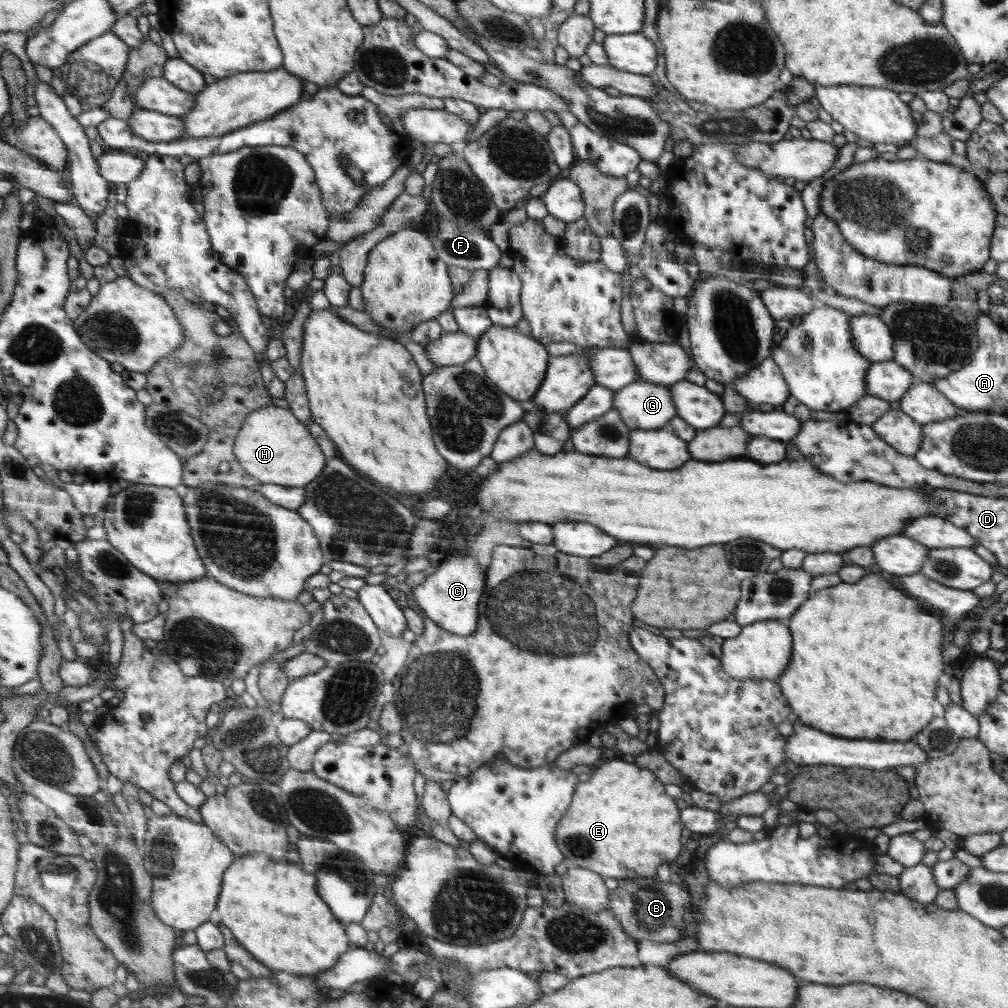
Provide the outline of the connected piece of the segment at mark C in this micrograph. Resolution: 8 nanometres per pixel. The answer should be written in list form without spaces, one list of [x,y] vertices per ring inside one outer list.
[[[454,556],[454,558],[448,558],[444,562],[438,562],[438,568],[434,573],[427,576],[422,584],[414,587],[412,594],[422,612],[437,626],[458,636],[469,636],[476,631],[476,626],[478,626],[480,620],[480,610],[478,608],[480,607],[481,599],[484,598],[487,579],[486,570],[478,563],[478,560],[470,556]]]

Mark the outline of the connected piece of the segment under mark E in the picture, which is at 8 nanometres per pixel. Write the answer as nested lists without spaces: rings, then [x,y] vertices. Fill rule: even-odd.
[[[630,758],[609,760],[591,772],[588,782],[578,785],[578,796],[574,796],[574,804],[570,803],[570,812],[566,812],[566,820],[558,823],[558,848],[566,852],[566,860],[570,866],[587,868],[606,878],[620,881],[628,878],[652,877],[656,868],[664,862],[672,862],[682,850],[682,830],[684,822],[680,822],[680,808],[675,798],[664,792],[664,783],[650,770],[638,767]]]

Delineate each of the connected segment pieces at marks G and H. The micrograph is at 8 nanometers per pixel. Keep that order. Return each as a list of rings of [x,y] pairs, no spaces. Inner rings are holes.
[[[638,380],[616,390],[612,408],[621,412],[630,430],[658,429],[677,416],[677,405],[669,385]]]
[[[268,405],[251,412],[237,438],[238,459],[246,472],[261,483],[277,484],[287,487],[304,487],[320,478],[328,466],[318,442],[310,436],[302,422],[294,418],[288,409]]]

